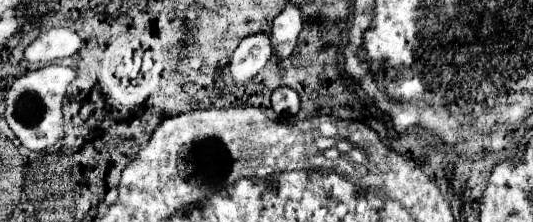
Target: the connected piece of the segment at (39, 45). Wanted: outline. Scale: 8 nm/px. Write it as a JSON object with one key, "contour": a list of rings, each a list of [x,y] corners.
{"contour":[[[51,28],[25,48],[25,58],[33,64],[49,64],[73,56],[81,48],[81,38],[69,28]]]}

